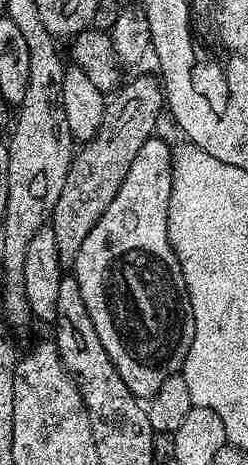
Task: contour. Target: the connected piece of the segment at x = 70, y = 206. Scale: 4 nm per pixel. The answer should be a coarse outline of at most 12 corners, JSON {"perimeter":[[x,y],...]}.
{"perimeter":[[124,81],[74,151],[49,221],[64,267],[113,204],[165,110],[162,81]]}

